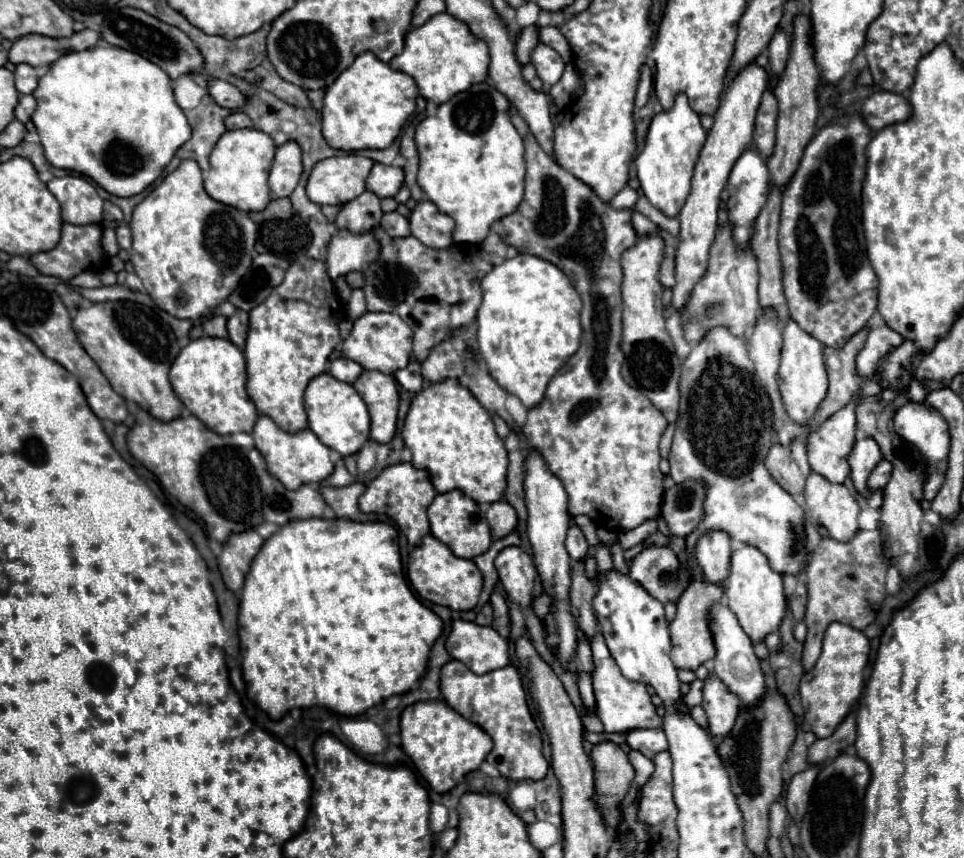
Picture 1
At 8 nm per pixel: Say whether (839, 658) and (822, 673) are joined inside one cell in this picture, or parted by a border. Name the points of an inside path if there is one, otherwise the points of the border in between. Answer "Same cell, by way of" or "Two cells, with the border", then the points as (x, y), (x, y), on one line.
Same cell, by way of (828, 663)

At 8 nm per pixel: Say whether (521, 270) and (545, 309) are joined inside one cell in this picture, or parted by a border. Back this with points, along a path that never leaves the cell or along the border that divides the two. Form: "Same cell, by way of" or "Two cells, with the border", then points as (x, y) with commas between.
Same cell, by way of (524, 295), (526, 307)

